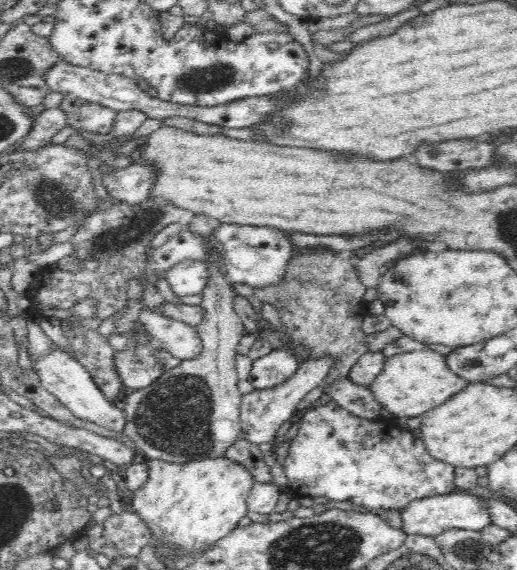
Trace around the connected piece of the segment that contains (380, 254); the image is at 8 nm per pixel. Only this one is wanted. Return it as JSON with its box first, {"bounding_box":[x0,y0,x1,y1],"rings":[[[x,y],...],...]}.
{"bounding_box":[358,239,418,288],"rings":[[[398,239],[396,243],[388,245],[388,247],[382,247],[382,249],[376,249],[376,251],[370,251],[366,253],[364,257],[360,257],[358,261],[358,273],[360,281],[367,288],[377,288],[382,275],[382,266],[394,259],[398,259],[400,255],[408,255],[412,251],[412,247],[416,247],[418,241],[408,241],[408,239]]]}

